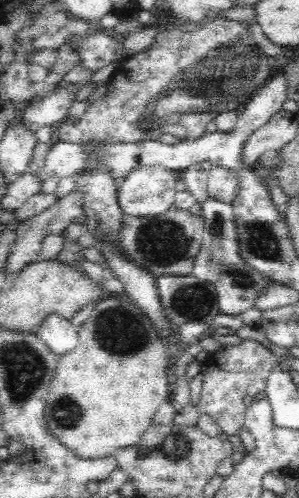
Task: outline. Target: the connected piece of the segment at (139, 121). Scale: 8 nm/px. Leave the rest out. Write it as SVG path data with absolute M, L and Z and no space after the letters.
M213 17L204 24L201 29L197 29L197 31L181 31L181 29L175 28L169 29L169 31L163 31L160 35L155 37L155 43L153 43L147 51L143 51L143 53L139 53L139 55L135 55L135 57L123 58L120 63L116 64L113 77L110 81L109 90L105 97L101 98L99 101L90 103L79 119L71 121L66 120L57 125L55 139L75 144L92 144L93 142L126 144L145 140L156 140L157 137L163 135L163 133L171 133L183 140L197 139L205 133L205 126L209 121L213 121L220 113L225 113L225 111L229 110L237 110L243 107L243 105L255 95L255 92L261 89L270 80L271 67L267 62L267 58L268 56L261 50L261 47L254 42L253 37L249 34L249 31L247 31L245 23L239 21Z

